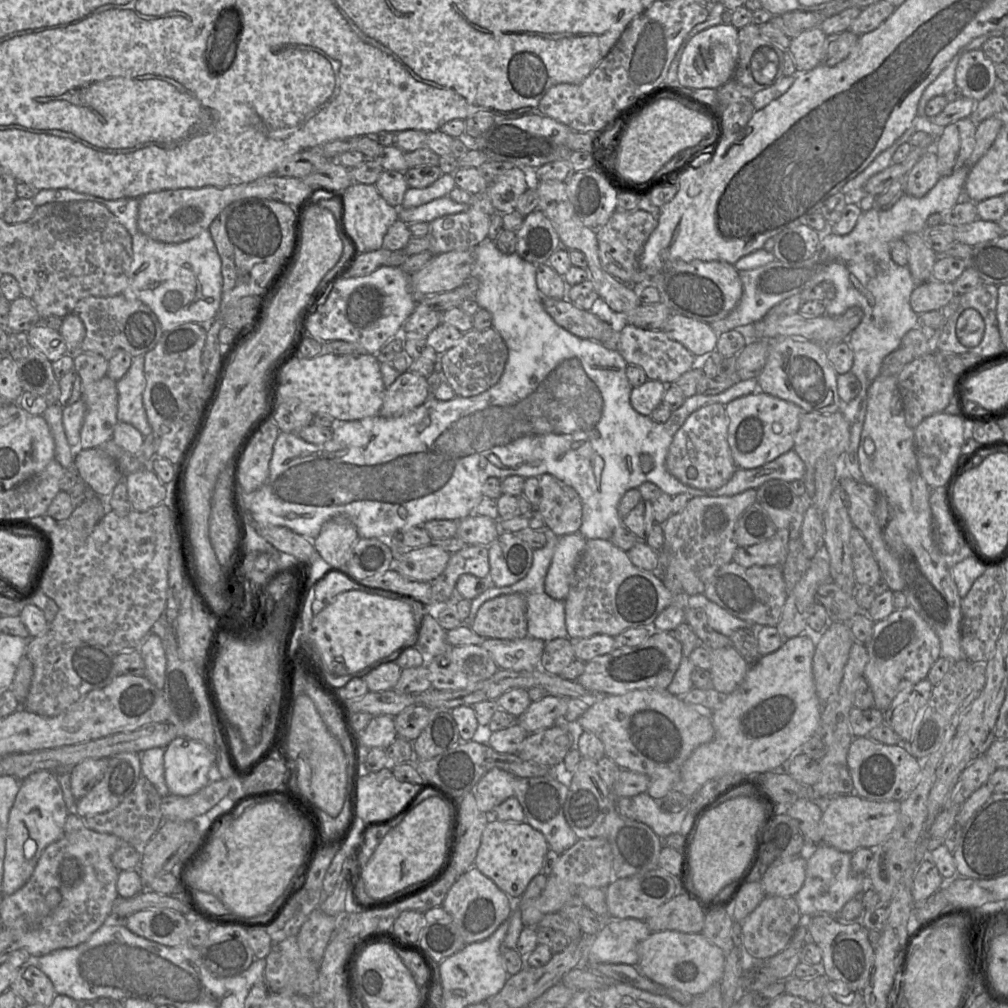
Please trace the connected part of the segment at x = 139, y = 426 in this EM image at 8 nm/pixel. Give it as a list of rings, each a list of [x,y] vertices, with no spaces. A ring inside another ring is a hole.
[[[144,355],[135,356],[127,373],[117,381],[118,421],[133,425],[145,437],[152,434],[143,405],[146,387]]]

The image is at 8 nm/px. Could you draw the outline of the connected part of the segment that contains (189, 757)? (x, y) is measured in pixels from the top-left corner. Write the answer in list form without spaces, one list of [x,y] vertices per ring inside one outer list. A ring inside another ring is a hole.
[[[176,737],[164,753],[164,776],[169,793],[189,796],[201,790],[214,776],[215,762],[215,751],[202,742]]]

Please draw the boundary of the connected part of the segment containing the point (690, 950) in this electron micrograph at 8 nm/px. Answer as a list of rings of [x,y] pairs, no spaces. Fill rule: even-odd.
[[[674,930],[652,931],[637,946],[637,968],[662,988],[675,988],[691,995],[702,995],[723,975],[725,954],[702,933]]]

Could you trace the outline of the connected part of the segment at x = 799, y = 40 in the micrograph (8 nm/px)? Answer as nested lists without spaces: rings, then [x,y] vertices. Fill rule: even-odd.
[[[814,27],[791,38],[788,51],[793,57],[797,72],[808,72],[821,64],[826,37],[820,27]]]

